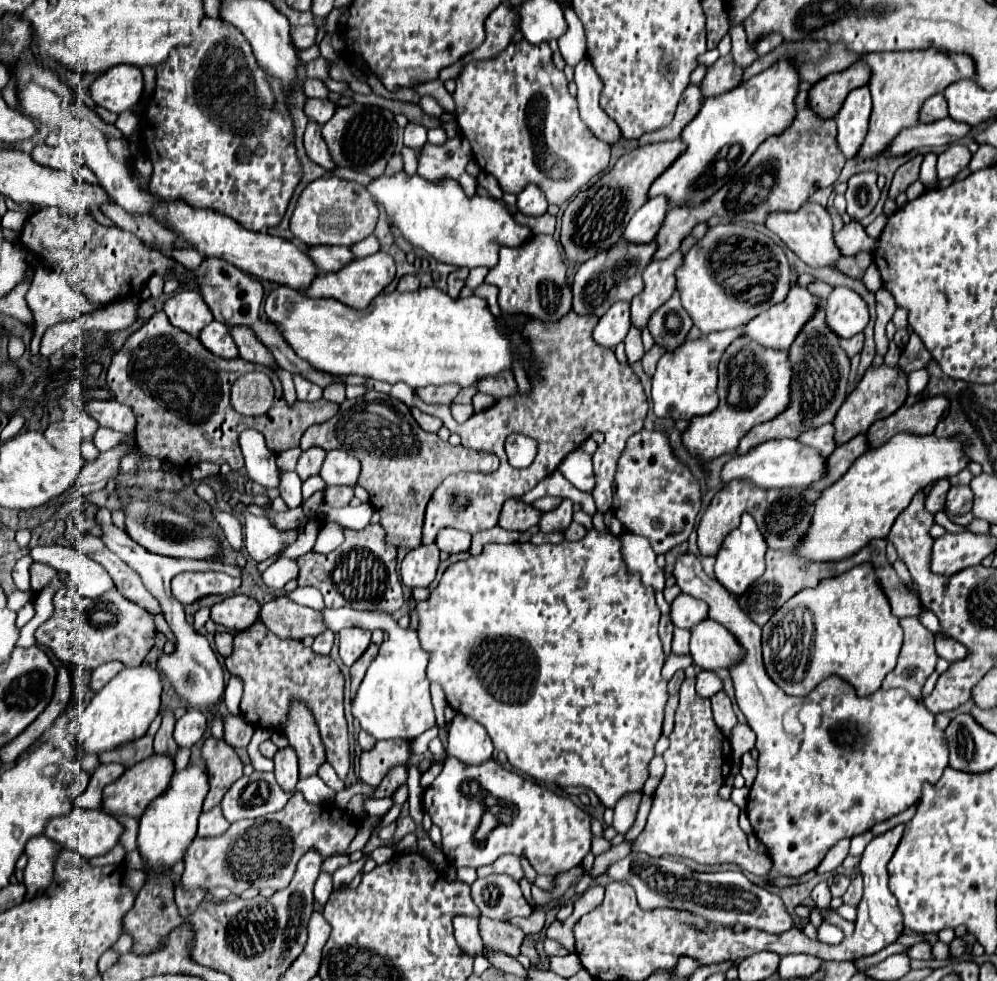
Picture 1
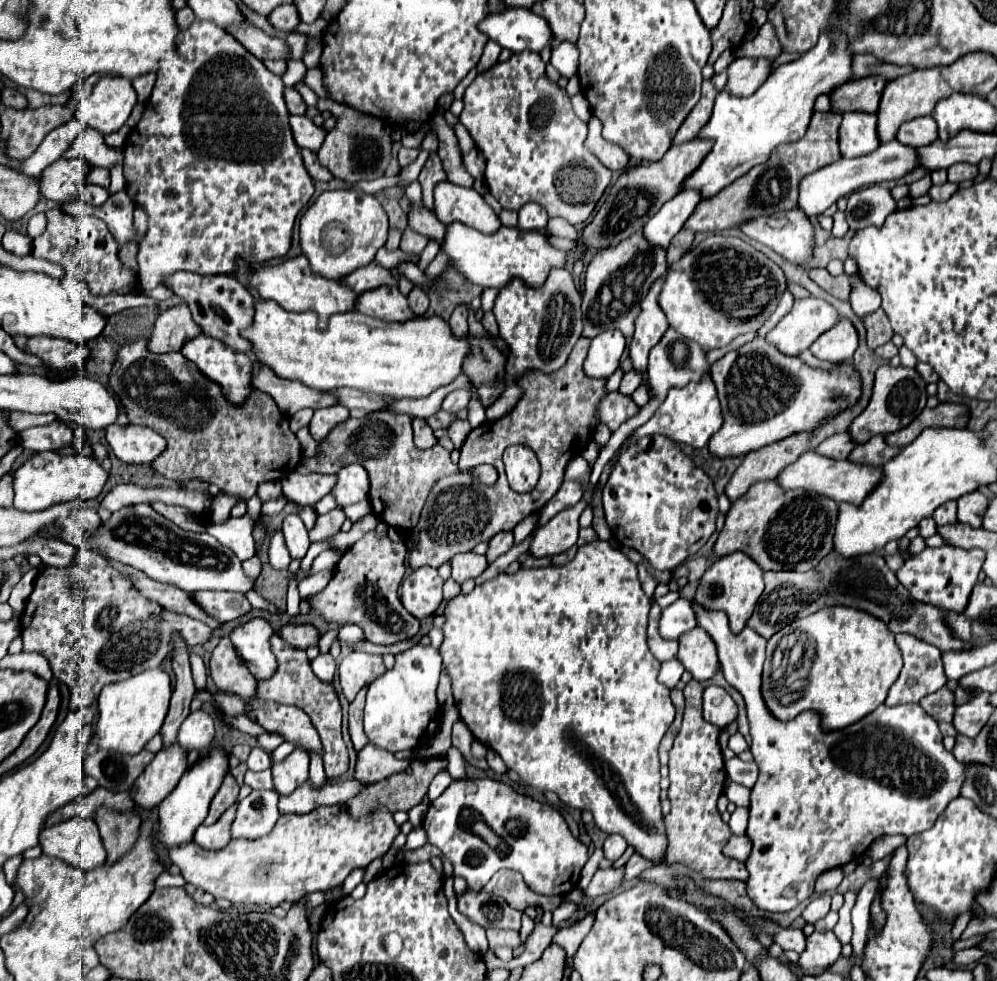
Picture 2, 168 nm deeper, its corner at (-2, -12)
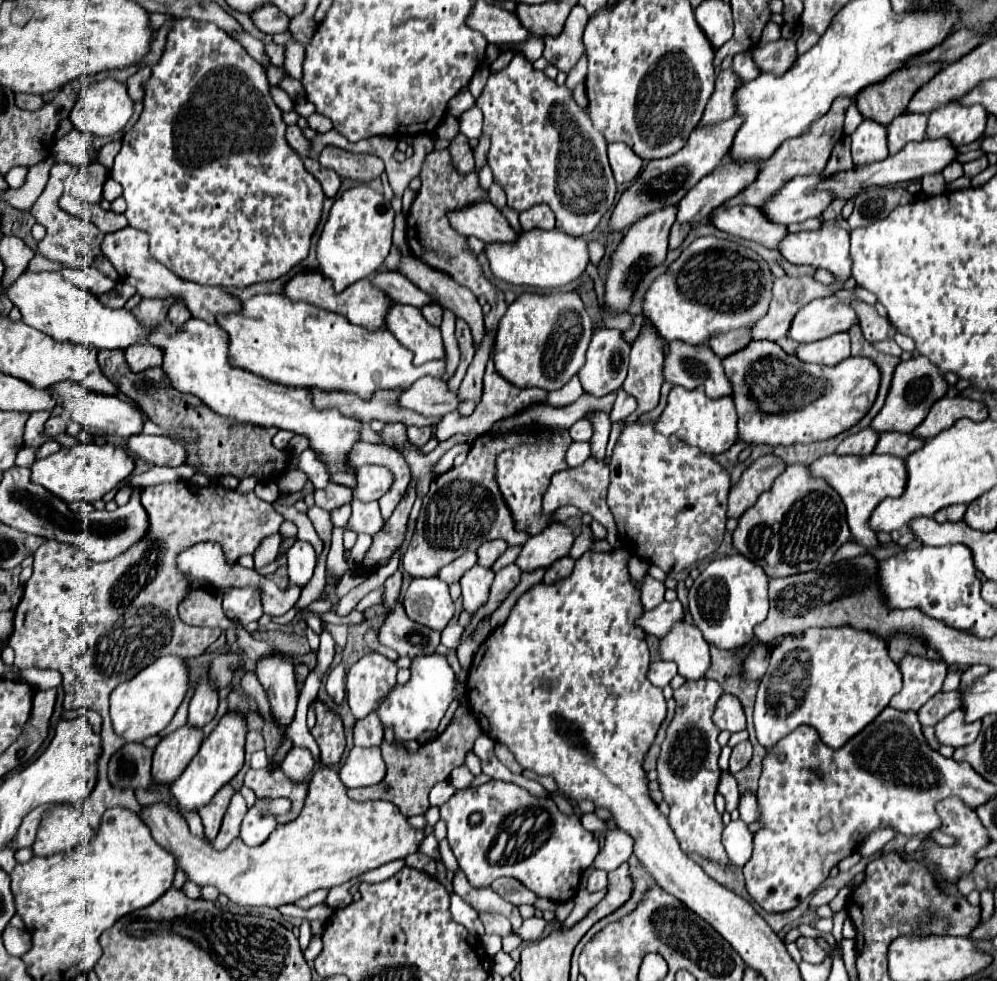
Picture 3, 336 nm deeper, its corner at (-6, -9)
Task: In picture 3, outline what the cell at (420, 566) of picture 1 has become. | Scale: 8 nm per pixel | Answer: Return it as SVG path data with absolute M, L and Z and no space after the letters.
M439 577L413 579L405 593L403 607L409 619L435 631L443 631L457 613L449 597L449 587Z

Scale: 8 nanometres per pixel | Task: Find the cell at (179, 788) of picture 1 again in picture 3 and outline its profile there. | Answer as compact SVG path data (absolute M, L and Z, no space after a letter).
M227 711L215 725L215 729L209 733L209 737L203 741L199 753L191 759L181 777L171 785L171 793L175 795L175 799L179 799L177 803L181 809L199 809L207 805L213 795L239 773L245 761L245 735L247 723L243 713Z

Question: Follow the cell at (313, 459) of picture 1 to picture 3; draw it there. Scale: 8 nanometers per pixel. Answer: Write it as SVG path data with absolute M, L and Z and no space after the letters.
M329 483L325 489L315 491L315 505L325 511L333 511L341 505L347 505L351 503L351 499L353 499L351 489L343 485L335 485L335 483Z

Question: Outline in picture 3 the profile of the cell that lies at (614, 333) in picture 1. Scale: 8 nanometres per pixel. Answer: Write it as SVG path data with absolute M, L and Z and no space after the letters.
M599 329L593 333L585 365L577 373L585 393L605 397L619 391L627 377L629 349L631 347L623 341L621 331L617 329Z

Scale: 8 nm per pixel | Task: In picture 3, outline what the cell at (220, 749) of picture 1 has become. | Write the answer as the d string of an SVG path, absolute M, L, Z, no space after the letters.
M225 785L221 791L215 793L215 797L203 805L197 813L201 815L201 821L203 821L203 827L205 827L205 837L207 841L213 841L219 833L219 827L221 827L221 819L227 811L227 805L229 805L229 799L233 795L233 787L231 785Z

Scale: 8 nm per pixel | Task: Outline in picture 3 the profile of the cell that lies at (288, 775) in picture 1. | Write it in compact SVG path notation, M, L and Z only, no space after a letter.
M293 747L281 765L281 771L291 781L305 781L313 773L313 769L315 769L313 755L309 753L309 749L303 747Z

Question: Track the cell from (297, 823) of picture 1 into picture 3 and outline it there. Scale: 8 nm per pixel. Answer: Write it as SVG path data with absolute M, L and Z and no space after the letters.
M331 767L317 769L309 779L309 795L301 815L287 825L279 825L259 847L247 847L241 839L235 839L227 849L217 851L207 839L191 835L185 819L163 803L143 807L139 817L151 829L153 839L177 855L179 867L193 883L215 885L233 903L251 907L281 907L311 891L343 885L365 871L405 859L425 839L425 833L413 829L393 803L349 799Z

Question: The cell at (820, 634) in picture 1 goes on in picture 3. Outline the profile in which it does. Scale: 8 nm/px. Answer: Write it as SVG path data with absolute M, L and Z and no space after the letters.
M811 627L801 637L785 635L783 639L779 639L779 645L773 647L769 669L759 683L755 699L755 735L765 751L773 751L779 739L787 737L801 725L809 725L817 729L821 741L827 747L839 749L847 743L847 739L853 739L859 731L863 731L863 727L867 727L899 691L901 671L887 655L887 645L883 639L867 631L857 631L853 627Z

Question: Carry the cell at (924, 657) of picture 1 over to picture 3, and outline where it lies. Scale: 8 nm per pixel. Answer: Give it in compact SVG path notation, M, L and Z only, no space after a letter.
M907 655L901 661L903 689L891 699L889 707L899 711L919 711L935 693L947 675L947 665L915 655Z

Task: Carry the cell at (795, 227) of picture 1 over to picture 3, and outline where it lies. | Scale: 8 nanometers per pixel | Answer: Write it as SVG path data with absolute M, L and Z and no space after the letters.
M735 205L735 207L717 207L711 213L711 223L733 237L749 239L761 243L769 249L775 249L779 241L787 235L783 225L775 225L765 219L765 215L757 207Z

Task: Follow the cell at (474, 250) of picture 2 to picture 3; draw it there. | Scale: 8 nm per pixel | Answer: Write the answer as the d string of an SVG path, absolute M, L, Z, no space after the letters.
M533 229L519 235L515 243L491 243L485 247L485 253L495 277L513 285L529 285L537 289L559 289L575 281L589 265L587 241L583 237L571 237L557 229Z

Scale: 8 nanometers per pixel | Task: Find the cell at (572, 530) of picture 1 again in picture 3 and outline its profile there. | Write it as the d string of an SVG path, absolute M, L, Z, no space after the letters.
M563 557L563 559L559 559L559 561L555 561L549 569L547 569L547 573L545 573L545 577L543 577L543 583L545 585L553 585L553 583L557 583L559 579L567 579L567 575L571 575L571 571L573 571L573 559L569 559L569 557Z

